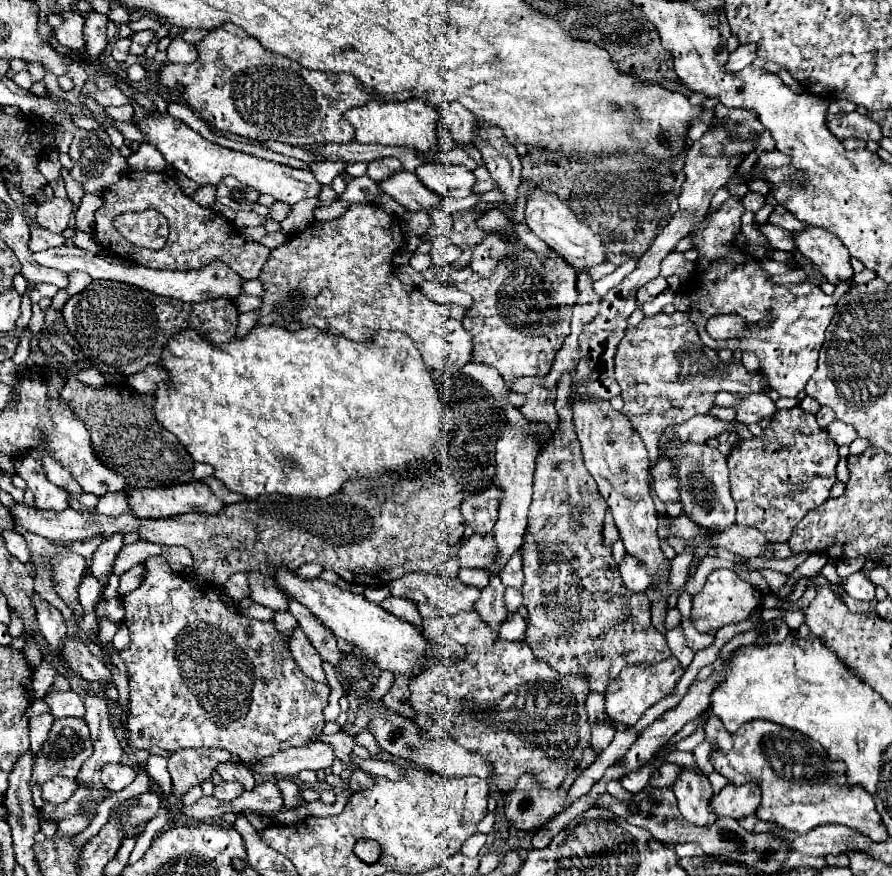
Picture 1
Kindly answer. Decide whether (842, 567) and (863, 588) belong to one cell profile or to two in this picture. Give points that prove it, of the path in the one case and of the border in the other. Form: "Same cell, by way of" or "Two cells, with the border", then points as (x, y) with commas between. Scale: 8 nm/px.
Two cells, with the border (845, 579), (847, 578), (847, 576), (850, 576), (851, 574), (859, 572), (859, 570), (863, 569)

